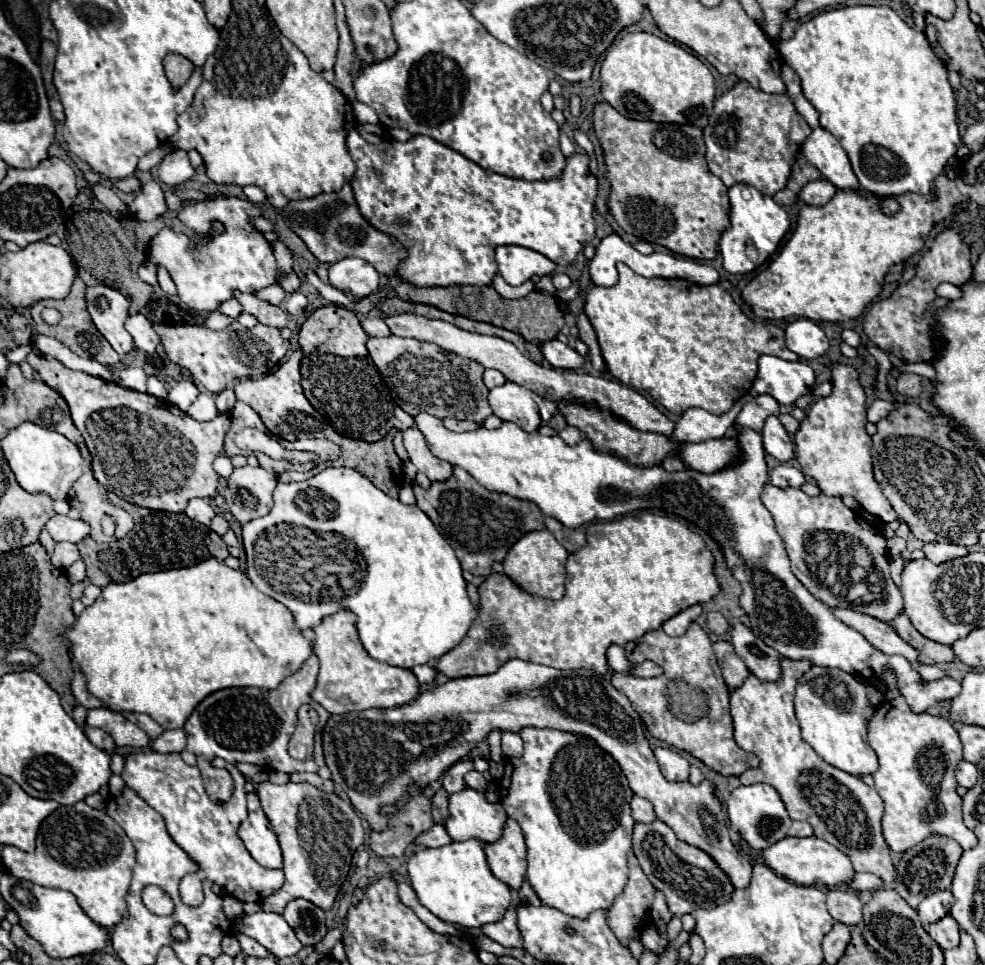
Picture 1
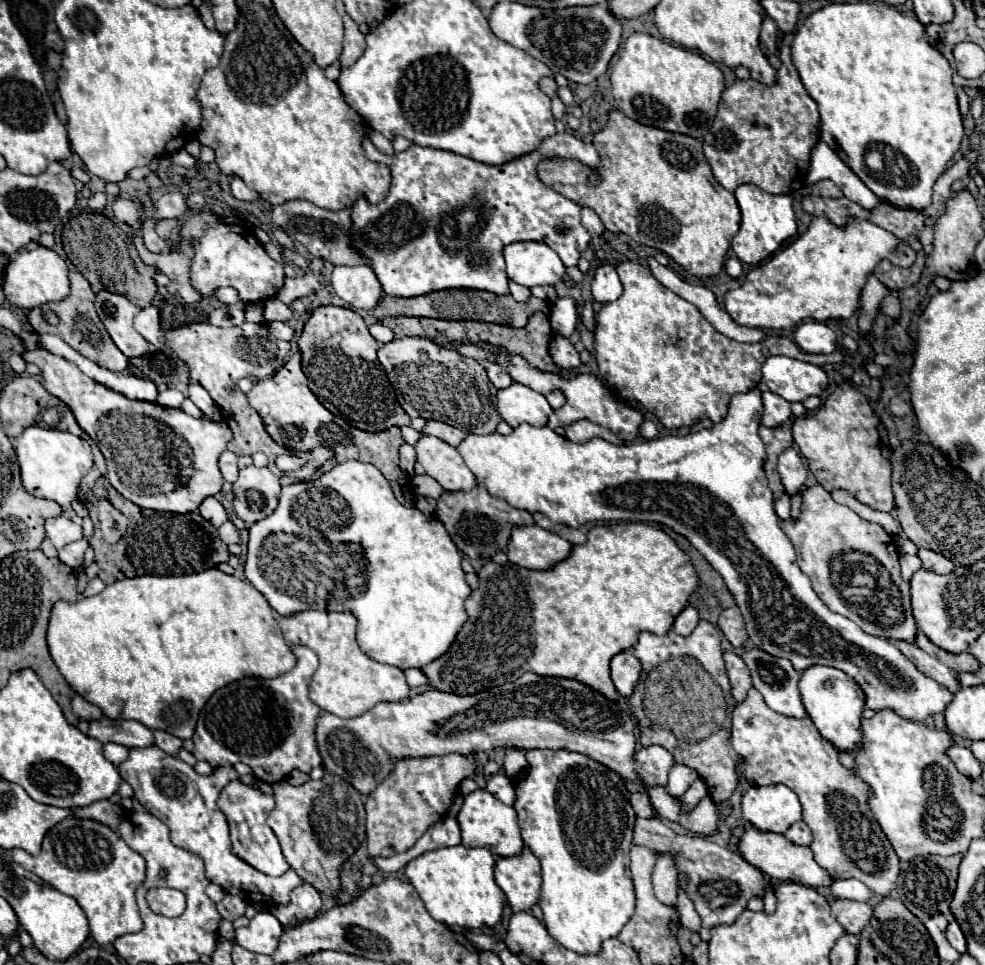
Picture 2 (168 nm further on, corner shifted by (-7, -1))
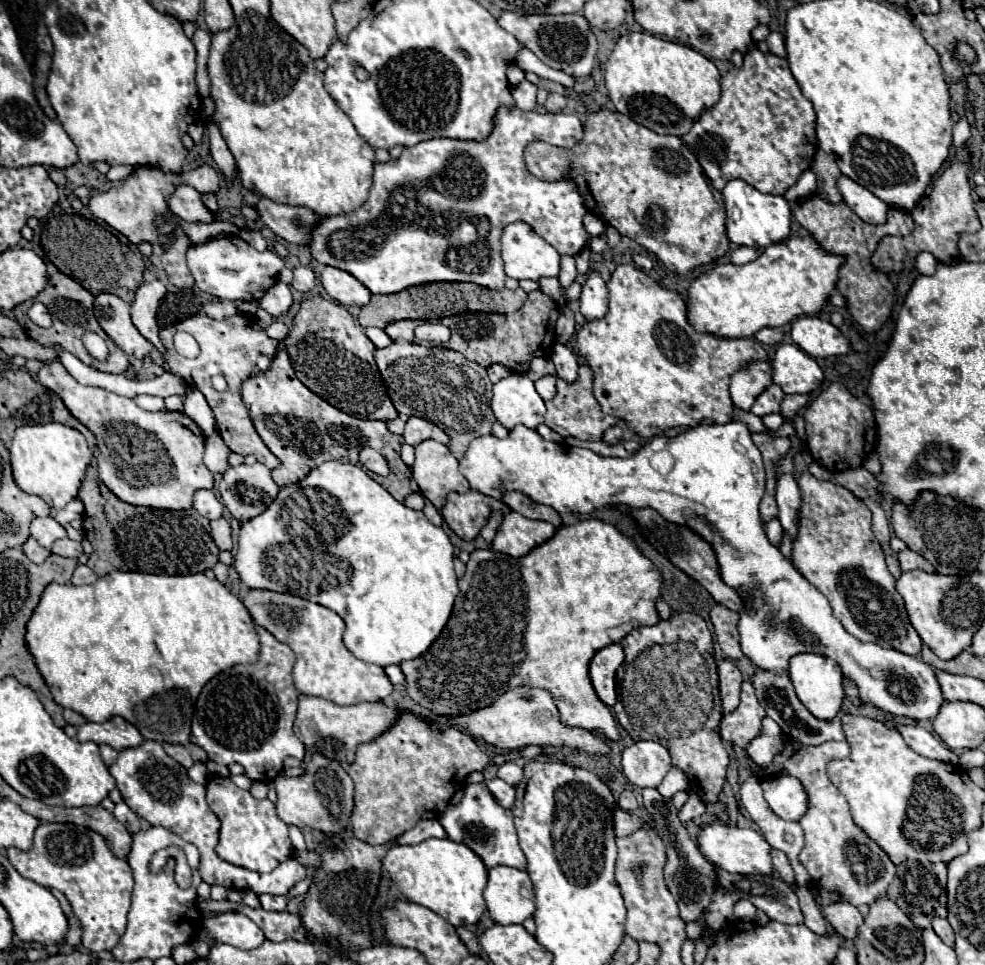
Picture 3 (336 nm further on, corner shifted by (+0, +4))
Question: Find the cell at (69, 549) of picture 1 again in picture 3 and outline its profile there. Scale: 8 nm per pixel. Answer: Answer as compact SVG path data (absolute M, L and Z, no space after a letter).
M63 538L63 540L57 540L51 548L53 554L59 554L59 556L79 556L83 552L81 544L75 542L75 540L69 540L69 538Z

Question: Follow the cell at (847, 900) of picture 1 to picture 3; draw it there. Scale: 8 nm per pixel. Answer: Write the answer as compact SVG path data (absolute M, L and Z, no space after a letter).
M835 902L835 904L823 906L821 914L841 938L845 940L857 938L857 928L863 922L863 916L855 906L851 906L849 902Z

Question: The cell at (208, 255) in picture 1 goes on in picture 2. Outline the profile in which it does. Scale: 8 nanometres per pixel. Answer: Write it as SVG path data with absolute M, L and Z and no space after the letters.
M202 211L186 217L180 227L178 239L172 243L172 249L180 251L184 239L188 239L190 247L194 249L190 265L190 283L206 299L214 299L216 289L220 287L234 287L244 303L260 299L266 301L274 297L284 285L286 275L282 263L276 263L272 257L268 257L254 231L238 225L228 225L212 211Z

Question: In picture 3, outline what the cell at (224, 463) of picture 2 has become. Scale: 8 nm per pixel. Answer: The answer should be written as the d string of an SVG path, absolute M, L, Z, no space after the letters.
M217 432L205 436L205 464L211 472L225 472L227 464L227 456L229 456L229 448L225 446L225 442L221 440L221 436L217 436Z

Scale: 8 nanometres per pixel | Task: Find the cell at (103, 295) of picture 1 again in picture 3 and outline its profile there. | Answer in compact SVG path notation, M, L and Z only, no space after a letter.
M101 294L95 298L95 316L107 336L127 354L143 360L153 350L153 344L139 334L129 316L131 304L115 294Z

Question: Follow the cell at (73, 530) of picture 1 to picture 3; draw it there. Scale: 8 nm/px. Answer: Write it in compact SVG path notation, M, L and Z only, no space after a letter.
M45 516L45 518L37 518L31 522L31 536L43 546L43 548L51 548L55 540L59 538L65 538L67 532L61 524L57 524L51 516Z

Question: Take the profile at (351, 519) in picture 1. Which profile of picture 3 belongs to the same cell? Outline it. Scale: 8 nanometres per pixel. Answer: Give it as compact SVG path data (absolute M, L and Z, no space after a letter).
M325 462L319 468L315 468L313 472L309 472L309 476L305 480L301 480L301 484L293 484L289 488L283 488L279 492L277 500L263 514L259 514L253 520L247 520L245 524L241 524L241 534L239 534L239 544L237 544L237 554L235 554L233 566L237 568L241 580L243 580L243 584L247 588L289 592L289 594L295 594L299 598L305 598L309 602L321 604L321 606L337 612L343 618L343 622L347 624L347 630L343 634L343 644L347 646L347 650L355 658L359 658L363 662L369 662L369 664L377 664L377 666L401 664L403 660L413 660L413 658L421 656L433 644L433 640L441 634L443 626L447 624L447 620L451 616L455 596L459 594L457 576L455 576L455 570L453 570L453 544L449 542L449 536L445 534L445 530L431 524L425 518L423 512L411 510L403 502L397 502L361 466L337 464L337 462Z

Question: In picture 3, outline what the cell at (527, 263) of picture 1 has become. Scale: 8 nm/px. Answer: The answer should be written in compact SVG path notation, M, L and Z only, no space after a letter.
M513 222L503 230L501 256L505 274L515 280L539 280L559 274L561 256L525 222Z

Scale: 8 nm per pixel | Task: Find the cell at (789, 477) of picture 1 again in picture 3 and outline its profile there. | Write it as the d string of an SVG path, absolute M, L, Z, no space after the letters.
M771 520L771 522L765 526L765 530L767 530L767 538L779 548L781 538L783 538L783 528L781 528L779 520Z

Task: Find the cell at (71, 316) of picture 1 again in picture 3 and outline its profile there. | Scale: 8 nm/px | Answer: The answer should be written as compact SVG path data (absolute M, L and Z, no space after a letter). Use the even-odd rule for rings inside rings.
M61 272L51 274L49 280L47 280L45 290L39 292L39 294L33 298L33 302L41 302L41 304L45 304L45 306L49 308L53 326L51 326L51 328L39 328L37 324L33 324L33 322L29 320L29 316L27 316L27 310L31 308L31 302L27 300L27 302L15 306L15 308L13 308L13 314L15 314L15 320L21 324L21 328L25 328L25 332L27 332L29 338L37 340L41 346L61 346L63 350L75 354L83 364L87 364L87 366L91 366L91 368L95 368L95 370L101 370L101 372L123 374L123 372L129 368L129 358L125 356L125 352L121 352L121 348L117 348L117 344L113 344L113 340L109 340L109 336L103 332L103 328L101 328L99 322L97 322L97 318L95 318L95 314L93 314L93 296L91 296L81 284L77 284L73 278L69 278L69 276L61 274ZM89 330L91 330L91 332L97 332L97 334L109 344L109 350L111 350L111 352L109 352L107 362L99 362L99 360L91 358L91 356L87 354L87 350L83 348L83 344L81 344L81 332L89 332Z

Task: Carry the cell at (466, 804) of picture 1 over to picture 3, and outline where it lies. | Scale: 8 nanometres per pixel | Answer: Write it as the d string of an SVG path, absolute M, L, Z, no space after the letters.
M485 782L479 784L467 784L463 790L463 798L459 804L451 804L439 818L439 824L445 828L449 840L453 842L461 842L465 846L469 846L487 868L495 868L495 866L511 866L517 870L525 870L527 868L527 860L525 854L519 848L517 842L517 832L513 826L513 814L511 810L505 810L497 804L497 800L493 800L493 794L489 792Z

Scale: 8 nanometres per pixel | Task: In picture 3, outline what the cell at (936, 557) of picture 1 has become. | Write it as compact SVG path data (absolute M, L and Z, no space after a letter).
M903 550L899 552L899 564L901 564L901 570L907 572L907 570L923 570L923 572L933 572L933 566L917 552L913 550Z

